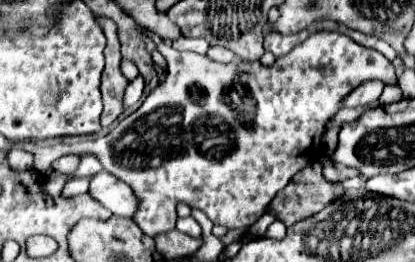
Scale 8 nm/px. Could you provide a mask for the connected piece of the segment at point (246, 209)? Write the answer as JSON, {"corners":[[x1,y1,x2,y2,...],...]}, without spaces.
{"corners":[[144,26,140,28,142,34,146,34,166,58,168,76,148,94,144,104,134,114,126,116,106,136,98,136,94,140,54,145,46,140,34,144,18,142,16,148,31,152,34,155,34,168,42,174,50,174,52,162,60,156,94,154,102,162,104,170,132,186,134,194,140,198,140,208,134,222,152,238,174,230,178,202,200,208,214,224,226,226,228,230,250,228,264,214,264,210,268,210,268,204,276,192,282,190,308,162,320,158,324,128,338,112,340,102,356,86,370,78,385,80,386,85,398,81,395,67,388,58,376,50,352,42,352,38,340,32,316,32,294,46,288,54,278,56,274,64,264,66,262,62,244,62,240,58,224,64,196,52,178,52,164,44,164,40,152,30]]}

